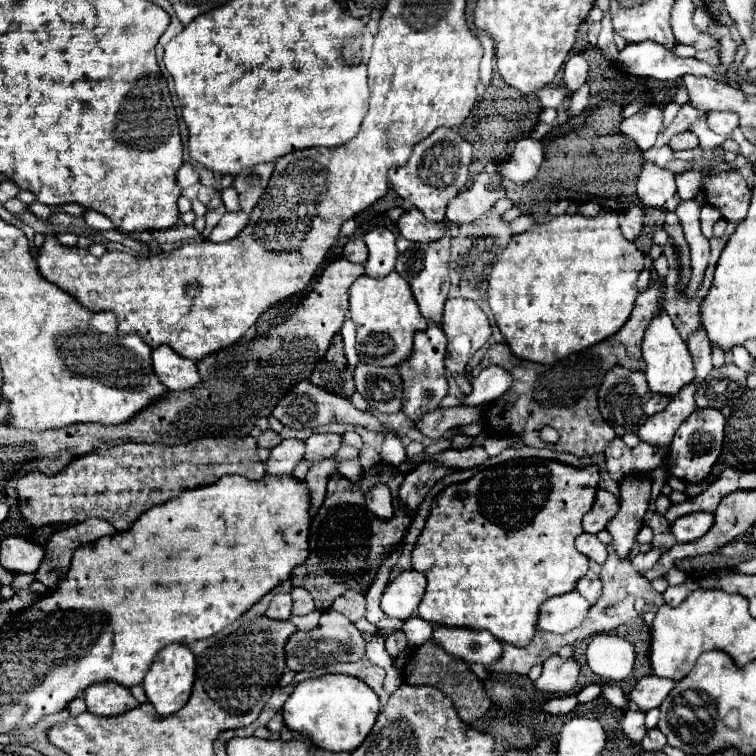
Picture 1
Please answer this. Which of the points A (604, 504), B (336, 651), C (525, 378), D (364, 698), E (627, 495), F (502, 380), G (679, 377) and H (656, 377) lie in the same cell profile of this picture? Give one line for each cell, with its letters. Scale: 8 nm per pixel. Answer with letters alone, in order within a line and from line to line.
A
B
C
D
E
F
G H

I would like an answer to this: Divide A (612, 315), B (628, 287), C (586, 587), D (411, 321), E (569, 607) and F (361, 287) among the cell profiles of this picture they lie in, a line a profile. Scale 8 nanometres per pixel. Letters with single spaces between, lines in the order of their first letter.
A B
C
D F
E

